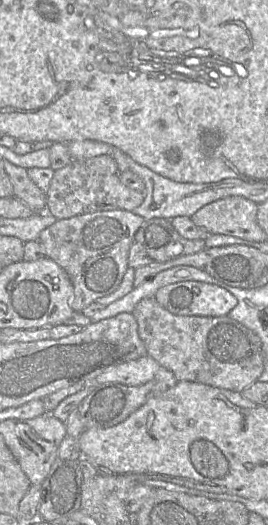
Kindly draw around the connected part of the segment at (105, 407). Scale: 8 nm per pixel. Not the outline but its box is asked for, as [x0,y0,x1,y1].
[78,366,177,428]

